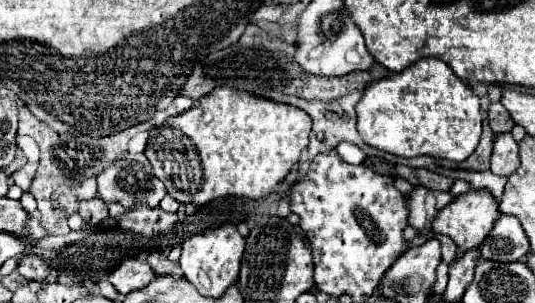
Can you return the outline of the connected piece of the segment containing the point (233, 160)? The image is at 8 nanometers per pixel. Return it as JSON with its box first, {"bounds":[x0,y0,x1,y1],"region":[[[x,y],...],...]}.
{"bounds":[145,87,311,205],"region":[[[217,87],[195,107],[169,117],[155,133],[145,149],[153,173],[179,203],[205,205],[227,195],[259,199],[273,193],[309,145],[311,119],[299,107]]]}

